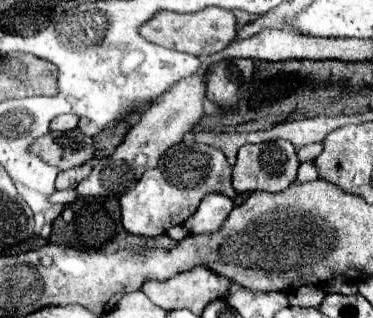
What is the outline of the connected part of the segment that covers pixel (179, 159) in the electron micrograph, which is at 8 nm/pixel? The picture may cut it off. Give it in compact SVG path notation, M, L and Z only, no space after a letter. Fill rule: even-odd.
M195 142L171 146L159 160L159 166L147 170L137 186L121 196L121 222L127 232L137 236L159 236L175 224L183 224L199 206L207 192L237 196L231 182L232 166L221 150Z

